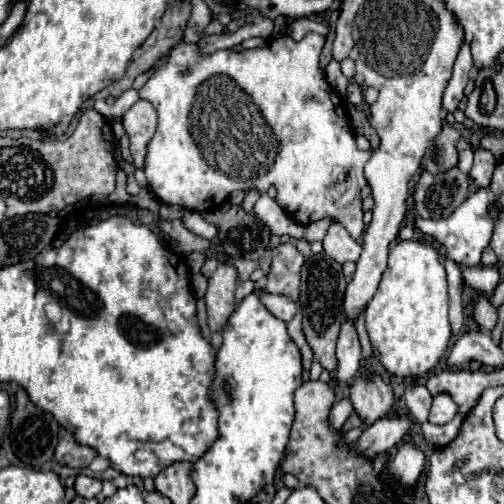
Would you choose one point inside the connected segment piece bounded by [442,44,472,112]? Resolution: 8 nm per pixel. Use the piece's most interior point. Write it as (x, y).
(454, 93)

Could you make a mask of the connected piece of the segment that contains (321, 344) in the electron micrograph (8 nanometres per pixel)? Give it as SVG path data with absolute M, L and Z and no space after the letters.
M326 252L310 256L302 266L302 284L300 284L300 306L302 306L302 330L314 352L314 360L322 364L328 372L336 368L336 338L340 332L340 324L344 320L342 298L346 290L346 278L342 274L342 266L332 260Z

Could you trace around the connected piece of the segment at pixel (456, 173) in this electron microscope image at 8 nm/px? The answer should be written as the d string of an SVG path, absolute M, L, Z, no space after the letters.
M460 168L440 174L422 172L414 188L420 218L448 218L468 198L468 180L468 174L460 172Z

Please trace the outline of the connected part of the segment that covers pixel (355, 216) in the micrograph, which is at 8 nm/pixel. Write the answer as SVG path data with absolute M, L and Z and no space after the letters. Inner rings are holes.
M310 32L300 42L284 34L282 38L268 38L264 48L240 52L220 50L210 56L200 56L197 44L181 42L172 49L166 64L156 68L154 76L140 88L140 98L152 102L158 112L158 128L146 146L144 162L148 186L154 196L164 204L206 212L222 206L236 190L256 188L264 194L274 186L280 208L298 224L310 224L332 216L352 238L360 238L364 230L360 188L366 186L362 168L370 152L356 148L346 116L346 102L330 88L320 70L318 58L322 46L324 36ZM300 180L312 180L312 188L296 188Z

